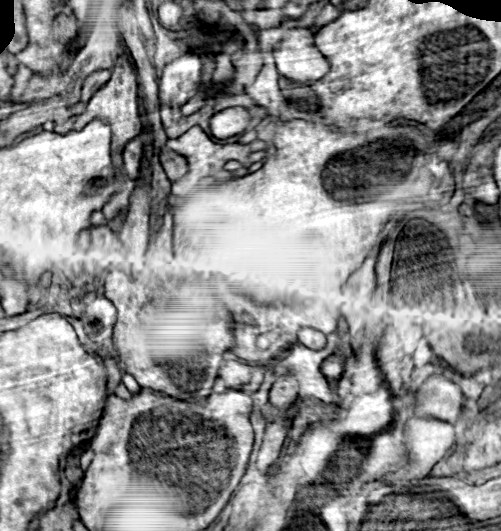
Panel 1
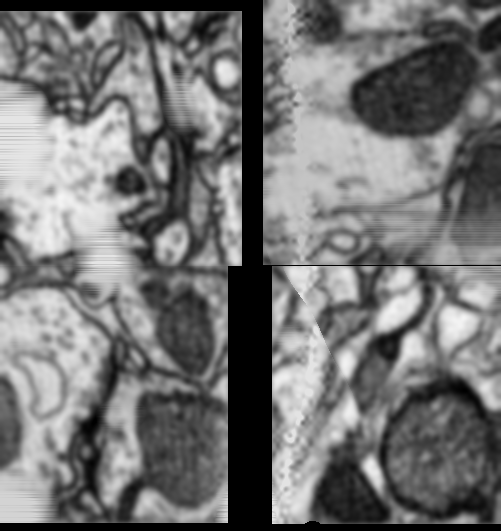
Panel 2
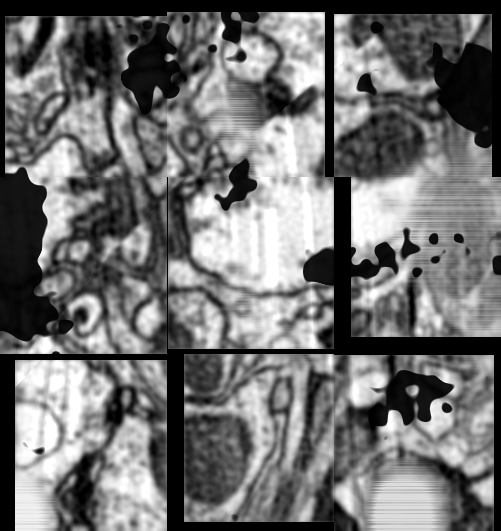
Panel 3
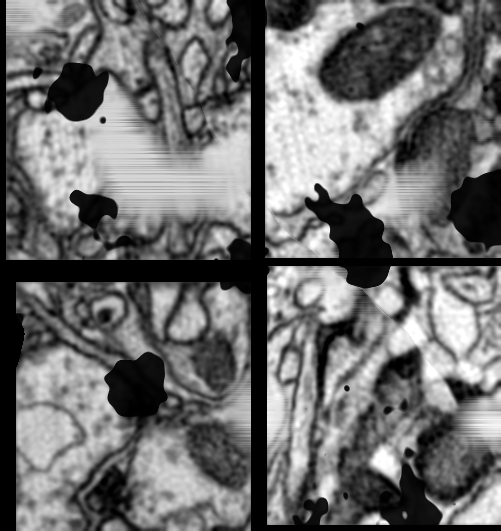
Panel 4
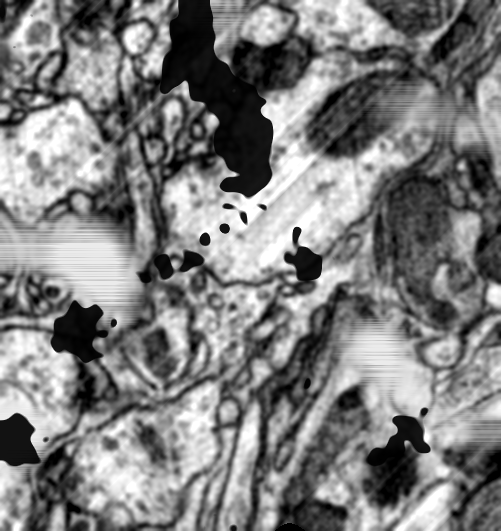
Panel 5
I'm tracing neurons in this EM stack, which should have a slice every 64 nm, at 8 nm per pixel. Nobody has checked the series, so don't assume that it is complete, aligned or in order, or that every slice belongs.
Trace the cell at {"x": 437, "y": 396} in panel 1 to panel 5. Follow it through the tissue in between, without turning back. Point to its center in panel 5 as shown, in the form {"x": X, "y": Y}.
{"x": 442, "y": 353}

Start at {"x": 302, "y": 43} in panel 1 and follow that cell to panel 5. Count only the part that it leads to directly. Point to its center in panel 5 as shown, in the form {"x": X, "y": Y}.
{"x": 266, "y": 25}

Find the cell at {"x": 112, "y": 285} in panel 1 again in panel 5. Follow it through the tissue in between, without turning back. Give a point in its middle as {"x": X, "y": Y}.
{"x": 160, "y": 352}

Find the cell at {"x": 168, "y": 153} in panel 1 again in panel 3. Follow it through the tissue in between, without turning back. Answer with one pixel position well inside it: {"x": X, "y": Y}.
{"x": 157, "y": 177}

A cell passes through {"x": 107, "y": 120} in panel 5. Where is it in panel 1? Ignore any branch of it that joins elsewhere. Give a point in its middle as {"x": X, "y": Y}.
{"x": 132, "y": 157}

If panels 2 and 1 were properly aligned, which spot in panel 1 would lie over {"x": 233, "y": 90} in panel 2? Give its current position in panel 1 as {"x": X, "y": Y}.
{"x": 230, "y": 136}

